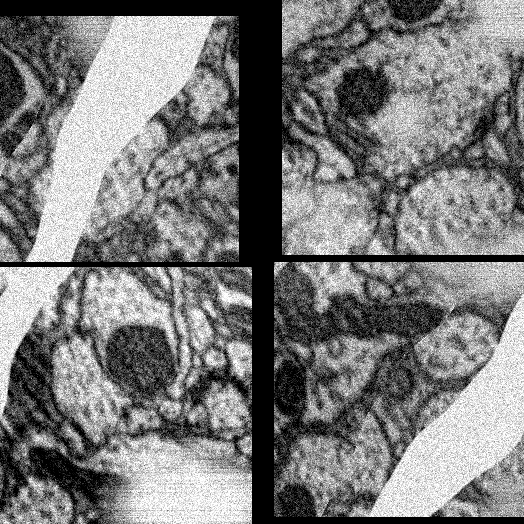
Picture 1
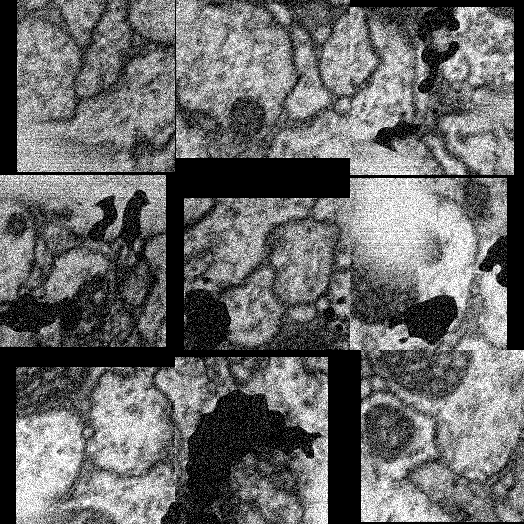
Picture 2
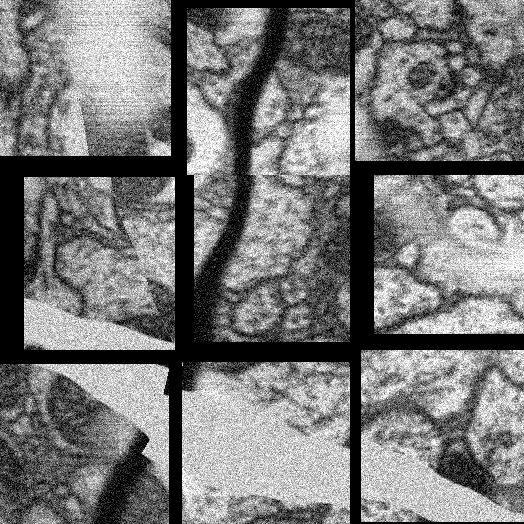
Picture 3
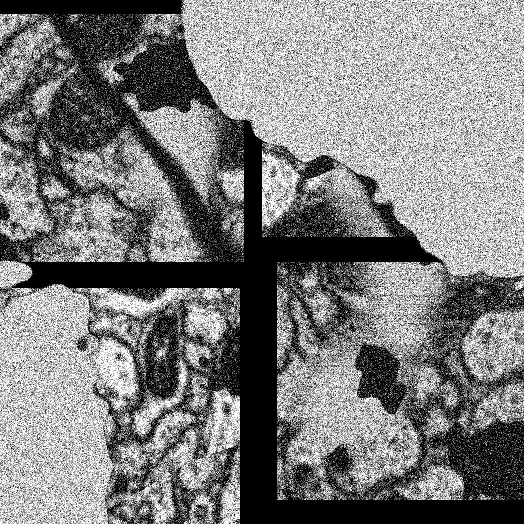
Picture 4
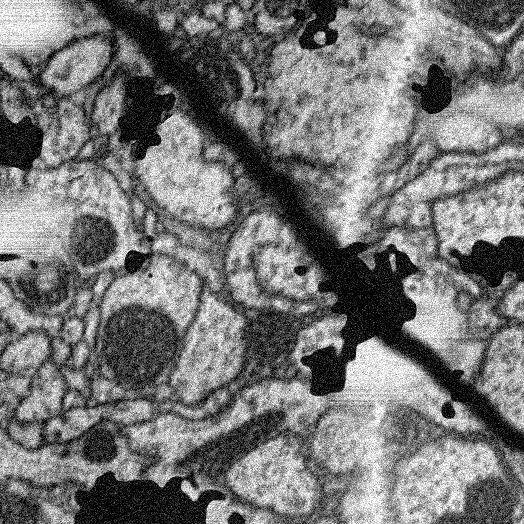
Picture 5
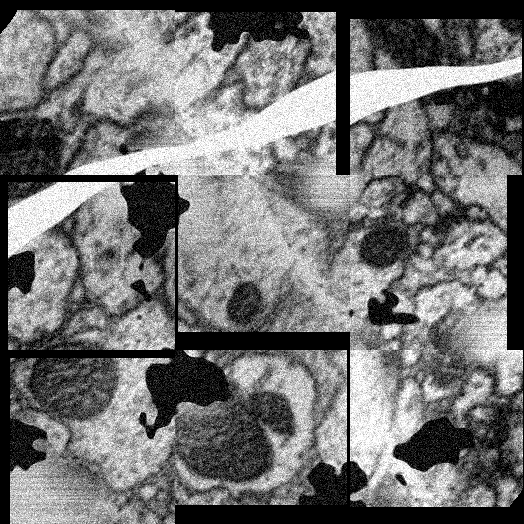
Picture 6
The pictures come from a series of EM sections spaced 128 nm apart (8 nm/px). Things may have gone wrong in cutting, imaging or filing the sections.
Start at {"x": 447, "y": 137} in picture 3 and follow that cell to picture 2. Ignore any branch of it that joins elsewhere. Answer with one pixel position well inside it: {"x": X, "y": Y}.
{"x": 431, "y": 167}

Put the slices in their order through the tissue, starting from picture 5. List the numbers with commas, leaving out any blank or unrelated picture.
5, 1, 4, 6, 2, 3

